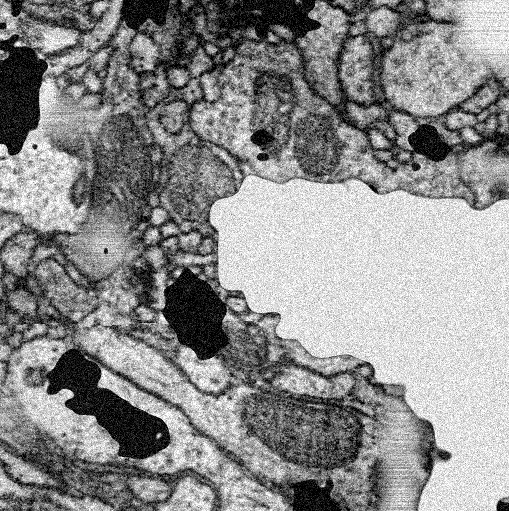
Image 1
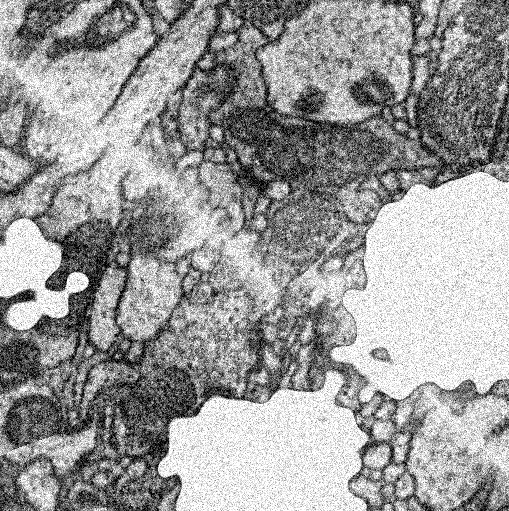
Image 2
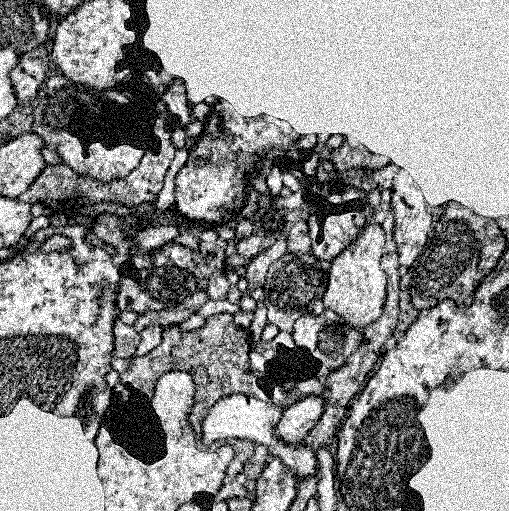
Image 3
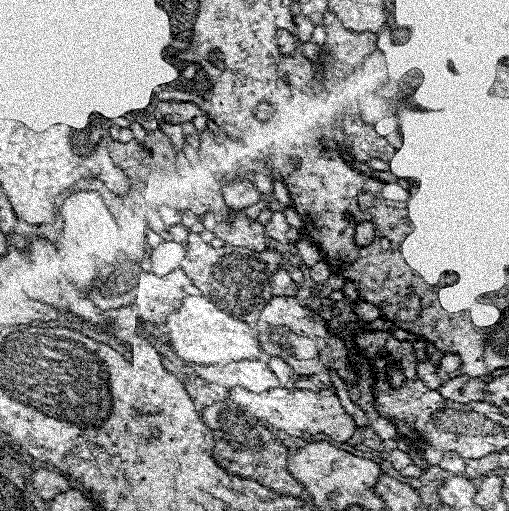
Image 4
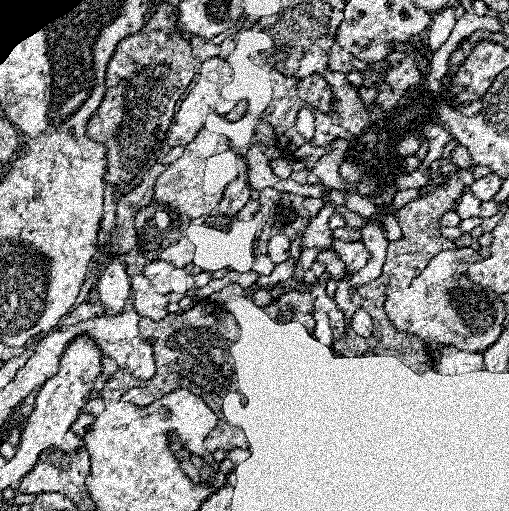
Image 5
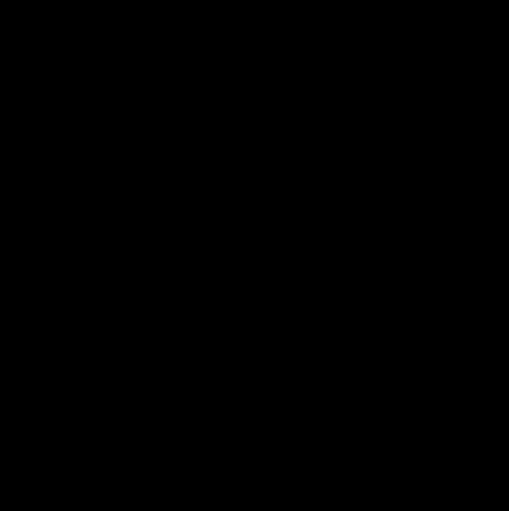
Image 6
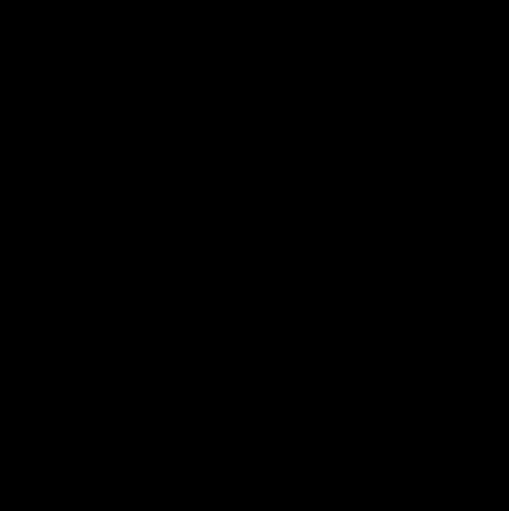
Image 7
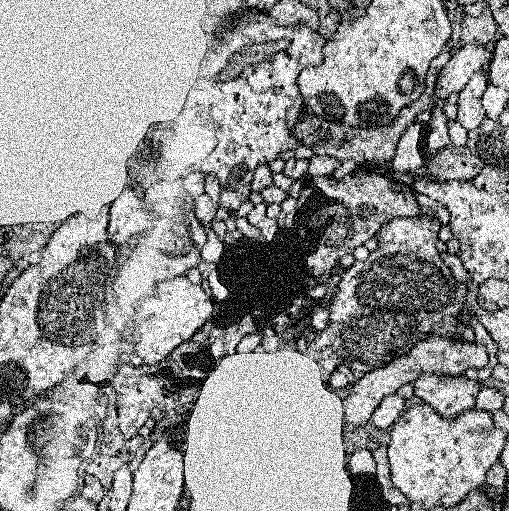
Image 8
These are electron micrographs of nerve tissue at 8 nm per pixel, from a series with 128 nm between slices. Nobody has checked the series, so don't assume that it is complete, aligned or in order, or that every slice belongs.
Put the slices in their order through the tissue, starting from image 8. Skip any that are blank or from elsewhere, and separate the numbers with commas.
8, 1, 2, 5, 3, 4

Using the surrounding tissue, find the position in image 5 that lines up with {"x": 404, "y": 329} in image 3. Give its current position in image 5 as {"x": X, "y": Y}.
{"x": 114, "y": 180}

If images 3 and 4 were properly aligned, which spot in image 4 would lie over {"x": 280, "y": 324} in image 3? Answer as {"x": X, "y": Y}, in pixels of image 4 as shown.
{"x": 194, "y": 252}

